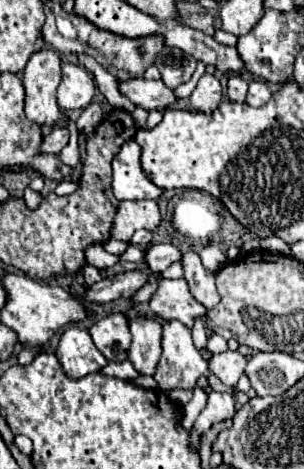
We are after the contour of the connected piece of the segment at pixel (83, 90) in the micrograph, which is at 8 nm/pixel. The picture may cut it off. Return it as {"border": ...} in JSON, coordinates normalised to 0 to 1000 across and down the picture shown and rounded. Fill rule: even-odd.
{"border":[[[207,139],[201,177],[188,186],[188,224],[207,237],[280,232],[313,203],[313,181],[280,143],[266,139]]]}

